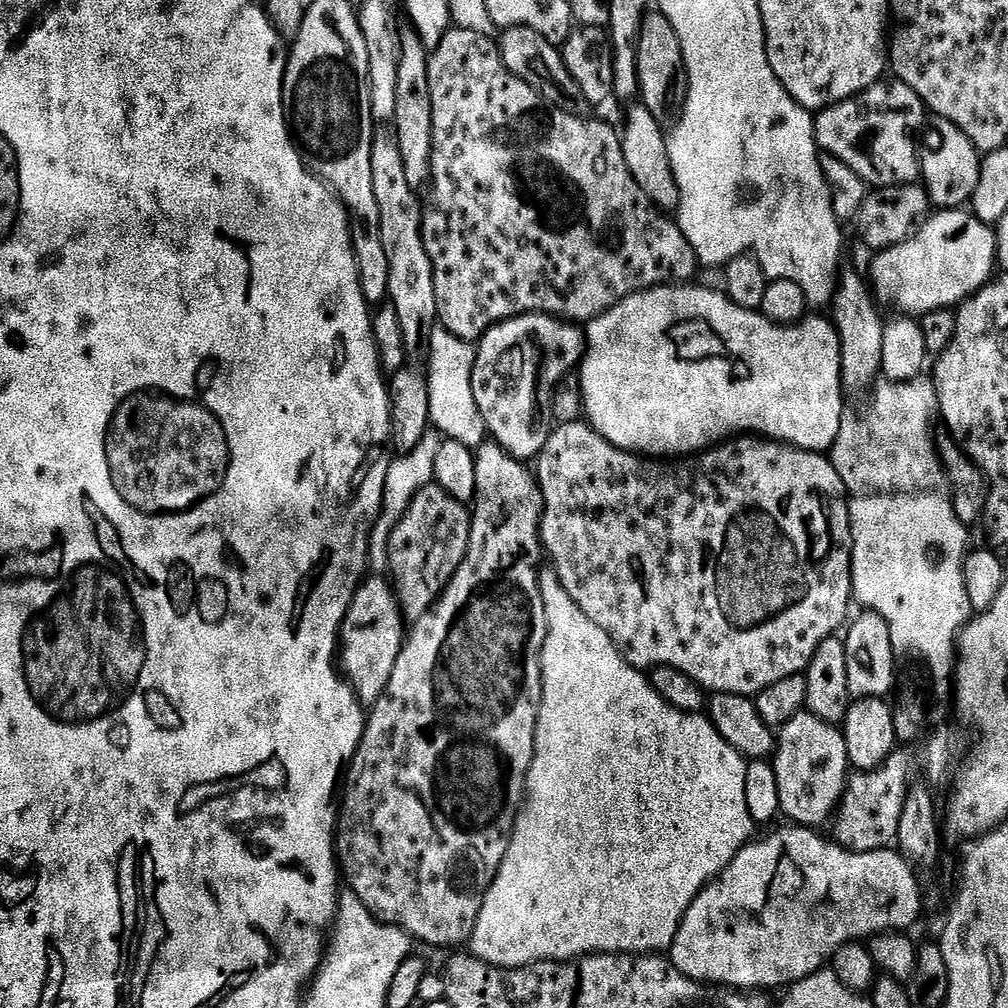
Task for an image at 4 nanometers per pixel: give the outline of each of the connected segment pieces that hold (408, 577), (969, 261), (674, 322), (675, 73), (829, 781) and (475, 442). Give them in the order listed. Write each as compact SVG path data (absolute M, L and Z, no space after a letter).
M435 482L427 484L410 502L406 514L398 522L398 526L394 526L388 543L388 568L391 579L394 581L396 595L400 597L400 608L404 611L405 621L421 620L432 609L432 605L440 599L441 592L456 576L458 566L468 557L471 529L472 518L466 505L455 500Z
M940 210L901 244L880 250L872 260L870 284L881 305L889 304L907 317L922 318L927 312L963 304L993 279L997 268L995 231L971 211Z
M689 282L689 283L686 283L686 284L663 284L663 285L662 285L662 286L661 286L661 288L648 288L648 289L647 289L647 290L646 290L646 291L644 291L644 292L634 292L634 293L632 293L632 295L630 295L630 296L627 296L627 297L626 297L626 298L625 298L625 300L623 300L623 301L622 301L622 302L618 302L618 303L617 303L617 304L616 304L616 305L615 305L615 306L614 306L614 307L612 307L612 308L611 308L611 309L610 309L610 310L606 310L606 311L605 311L605 312L604 312L604 313L602 313L602 315L601 315L601 316L599 316L599 317L598 317L598 318L594 318L594 319L593 319L593 320L589 320L589 321L587 321L587 324L586 324L586 347L585 347L585 349L584 349L584 359L583 359L583 360L581 360L581 361L580 361L580 363L579 363L579 365L578 365L578 375L579 375L579 377L580 377L580 389L581 389L581 390L582 390L582 394L583 394L583 395L584 395L584 416L585 416L585 417L586 417L586 420L587 420L587 423L589 423L589 424L591 424L591 425L592 425L592 429L594 429L594 431L595 431L595 432L597 432L597 433L598 433L598 434L602 434L602 435L603 435L603 436L604 436L604 437L605 437L605 438L607 438L607 440L608 440L608 441L609 441L609 442L611 442L611 443L612 443L612 444L613 444L613 445L614 445L614 446L618 446L618 447L619 447L619 448L621 448L621 449L622 449L622 450L626 450L626 451L627 451L627 452L634 452L634 453L636 453L636 455L637 455L637 456L642 456L642 457L645 457L645 458L691 458L691 457L693 457L693 456L695 456L695 455L697 455L697 454L699 454L699 453L701 453L701 452L703 452L703 451L705 451L705 450L707 450L707 449L710 449L710 448L715 448L715 447L717 447L717 446L719 446L719 445L721 445L721 444L723 444L723 443L725 443L725 442L727 442L727 441L729 441L729 440L731 440L731 439L733 439L733 438L740 438L740 437L743 437L743 436L744 436L744 435L745 435L745 434L755 434L755 435L756 435L756 436L757 436L757 437L760 437L760 438L767 438L767 439L769 439L769 440L771 440L771 441L773 441L773 442L783 442L783 443L785 443L785 444L787 444L787 445L789 445L789 446L791 446L791 447L793 447L793 448L802 448L802 449L804 449L804 451L806 451L806 452L818 452L818 453L821 453L821 454L824 454L824 453L827 453L827 452L828 452L828 451L829 451L829 449L831 449L831 447L832 447L832 444L833 444L833 442L834 442L834 441L835 441L835 440L836 440L836 439L837 439L837 438L838 438L838 430L839 430L839 429L840 429L840 423L842 423L842 421L843 421L843 420L845 420L845 418L846 418L846 411L845 411L845 412L844 412L844 400L845 400L845 401L846 401L846 393L845 393L845 391L844 391L844 389L843 389L843 387L842 387L842 385L841 385L841 382L840 382L840 333L839 333L839 332L837 332L837 331L836 331L836 325L835 325L835 323L833 323L833 321L832 321L832 320L831 320L831 319L828 319L828 318L825 318L825 320L823 320L823 318L822 318L822 317L820 317L820 316L823 316L823 315L820 315L820 314L812 314L812 315L816 315L816 316L812 316L812 315L809 315L809 316L808 316L808 317L807 317L807 318L805 318L805 319L803 319L803 320L801 320L801 321L800 321L800 323L799 323L799 324L776 324L776 323L774 323L774 322L773 322L773 321L772 321L772 320L767 320L767 319L766 319L766 317L764 317L764 313L763 313L763 312L761 312L761 311L759 311L759 310L753 310L753 309L751 309L751 308L743 308L743 307L742 307L742 306L738 306L738 305L737 305L737 304L736 304L736 303L735 303L735 302L733 302L733 300L731 300L731 298L729 298L729 297L728 297L728 295L727 295L727 294L725 294L725 293L724 293L724 292L723 292L723 291L720 291L720 292L715 292L715 290L714 290L714 289L712 289L712 288L699 288L699 286L698 286L698 285L699 285L699 283L696 283L696 282Z
M659 10L647 13L641 26L640 41L637 46L637 80L639 86L639 103L662 126L668 126L679 117L684 110L684 104L688 101L688 74L684 70L684 55L682 54L682 42L678 30L670 26L670 18L663 16Z
M799 712L778 730L776 751L770 763L778 778L780 811L793 820L793 825L813 830L833 819L844 788L848 785L850 765L843 731L835 724L822 722L812 712Z
M436 327L430 334L430 350L426 361L426 375L430 390L431 427L441 437L462 442L462 446L473 450L485 443L488 427L482 418L482 410L478 410L478 402L474 402L474 362L476 348L469 341L450 334L442 327Z

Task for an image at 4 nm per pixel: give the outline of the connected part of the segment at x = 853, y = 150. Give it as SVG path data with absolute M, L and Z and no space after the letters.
M881 79L879 84L871 84L864 92L851 96L829 108L815 113L816 147L821 153L828 153L850 166L854 173L861 176L868 186L876 188L901 188L903 184L916 184L922 176L922 152L916 149L916 131L924 124L926 109L922 98L910 90L901 80Z

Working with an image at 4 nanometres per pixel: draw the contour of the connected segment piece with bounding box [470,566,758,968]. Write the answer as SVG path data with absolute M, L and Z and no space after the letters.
M548 566L540 572L540 593L542 594L542 606L546 610L548 637L542 650L542 686L544 689L542 690L542 702L540 703L540 717L536 723L536 753L534 754L532 765L528 771L528 791L526 793L526 799L523 808L520 809L520 816L516 820L516 825L512 831L510 846L506 850L506 858L502 862L502 866L498 870L494 882L489 886L488 893L484 895L482 910L478 914L478 922L472 931L470 941L471 955L476 956L482 962L493 964L499 968L526 968L537 964L539 960L574 960L593 952L627 952L629 954L667 953L669 949L671 949L674 938L678 934L680 923L684 921L686 910L696 900L696 895L708 887L708 885L724 871L724 867L753 839L754 833L752 833L752 831L757 831L758 826L750 818L750 810L746 810L746 770L748 769L749 761L741 752L734 750L734 746L730 746L730 742L726 742L726 738L722 738L722 734L718 734L718 730L714 727L712 721L708 719L707 715L685 714L679 712L674 706L667 704L665 700L652 689L651 679L649 679L641 669L625 662L622 653L614 646L610 634L606 634L606 630L602 630L602 626L594 626L594 622L590 622L590 618L586 618L586 614L582 614L582 610L578 610L574 598L570 598L570 594L566 594L566 586L562 586L562 582L555 568Z

